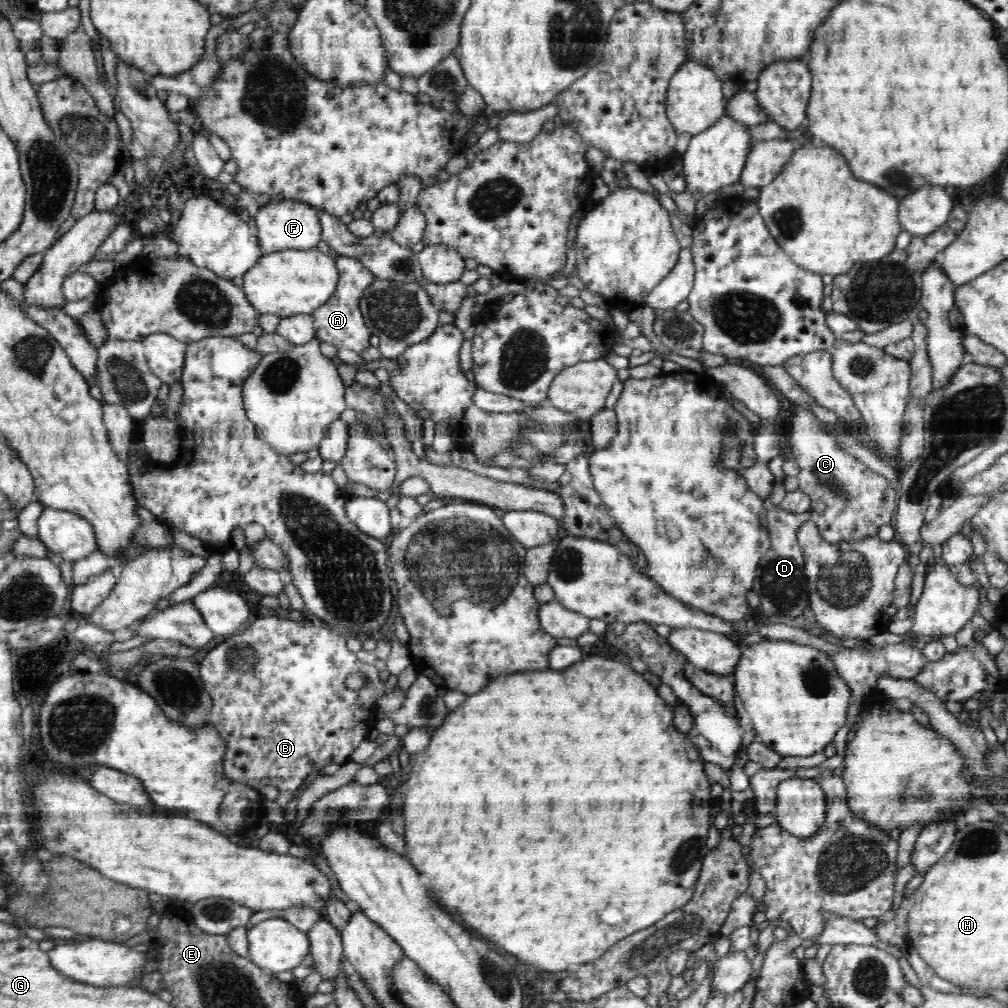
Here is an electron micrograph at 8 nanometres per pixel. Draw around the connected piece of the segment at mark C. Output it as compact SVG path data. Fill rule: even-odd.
M796 405L791 417L790 446L800 468L797 475L799 489L810 497L811 520L816 523L822 539L827 543L834 544L876 536L882 524L892 524L899 498L897 487L891 487L886 478L864 466L858 458L841 448L834 434L827 431L825 424L800 405Z

